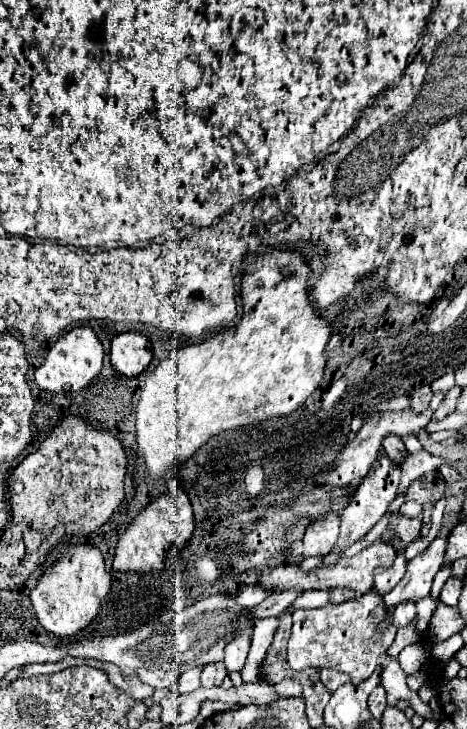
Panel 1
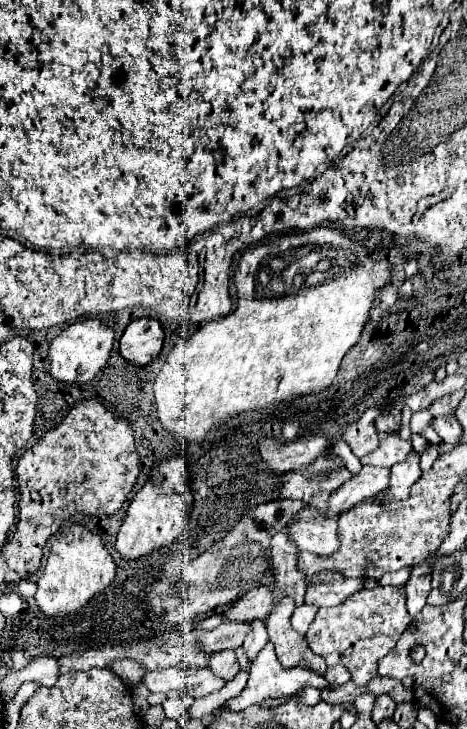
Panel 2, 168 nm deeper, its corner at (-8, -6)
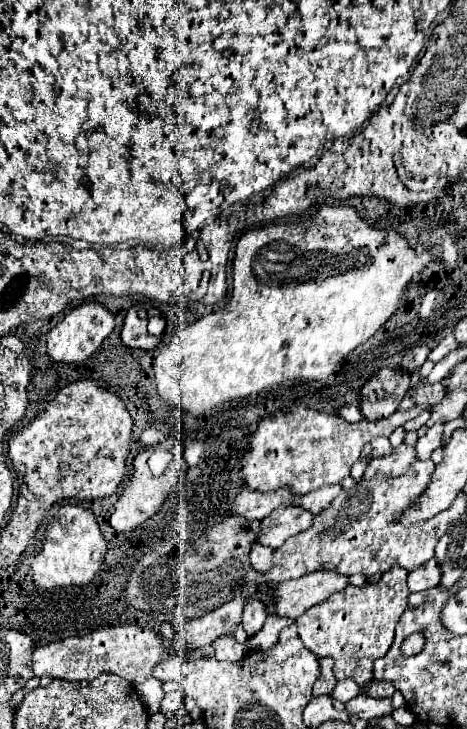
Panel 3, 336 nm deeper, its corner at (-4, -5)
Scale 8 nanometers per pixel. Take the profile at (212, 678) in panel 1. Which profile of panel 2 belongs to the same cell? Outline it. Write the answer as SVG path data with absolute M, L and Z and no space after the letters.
M221 650L221 652L215 652L209 660L209 668L215 676L223 678L225 682L233 680L235 674L239 672L239 664L237 664L237 656L235 656L235 650Z

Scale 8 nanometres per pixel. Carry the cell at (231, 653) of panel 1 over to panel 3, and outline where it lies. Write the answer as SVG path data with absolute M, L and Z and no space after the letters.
M257 595L249 597L247 603L245 603L245 609L243 609L243 627L247 631L247 635L253 635L253 633L259 633L265 617L267 617L267 607L261 603L261 599Z

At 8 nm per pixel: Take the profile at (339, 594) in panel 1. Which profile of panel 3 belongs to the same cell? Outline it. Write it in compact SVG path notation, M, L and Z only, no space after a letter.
M315 571L299 579L279 583L273 595L273 611L279 617L297 619L309 607L325 601L329 595L333 595L333 591L341 591L345 585L347 577L331 571Z

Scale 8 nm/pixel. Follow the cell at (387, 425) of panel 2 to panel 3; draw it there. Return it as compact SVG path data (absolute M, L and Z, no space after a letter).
M381 367L363 387L361 387L361 413L369 421L385 419L393 415L403 399L403 395L411 389L411 373L397 367Z

